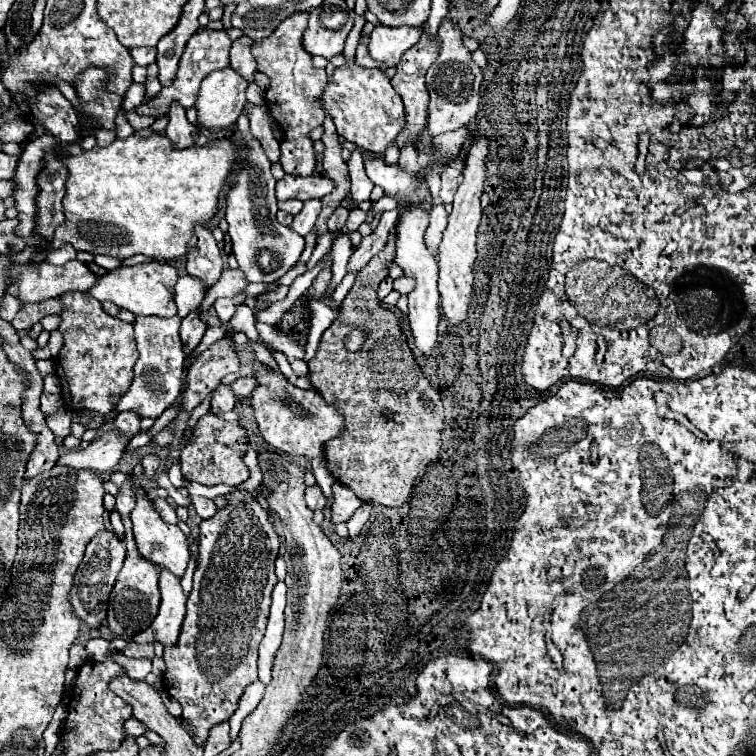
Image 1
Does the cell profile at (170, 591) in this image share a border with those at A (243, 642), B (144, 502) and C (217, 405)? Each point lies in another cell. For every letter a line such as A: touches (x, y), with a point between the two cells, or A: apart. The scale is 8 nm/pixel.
A: touches (180, 625)
B: touches (170, 571)
C: apart

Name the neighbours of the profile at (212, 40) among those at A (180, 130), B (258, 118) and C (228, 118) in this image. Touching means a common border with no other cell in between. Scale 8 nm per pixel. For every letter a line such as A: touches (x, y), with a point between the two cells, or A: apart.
A: touches (178, 104)
B: apart
C: touches (204, 78)

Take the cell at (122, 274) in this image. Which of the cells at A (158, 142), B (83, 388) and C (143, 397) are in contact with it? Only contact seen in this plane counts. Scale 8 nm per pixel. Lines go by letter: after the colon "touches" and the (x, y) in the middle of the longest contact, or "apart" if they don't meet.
A: touches (161, 260)
B: touches (94, 297)
C: touches (156, 315)

